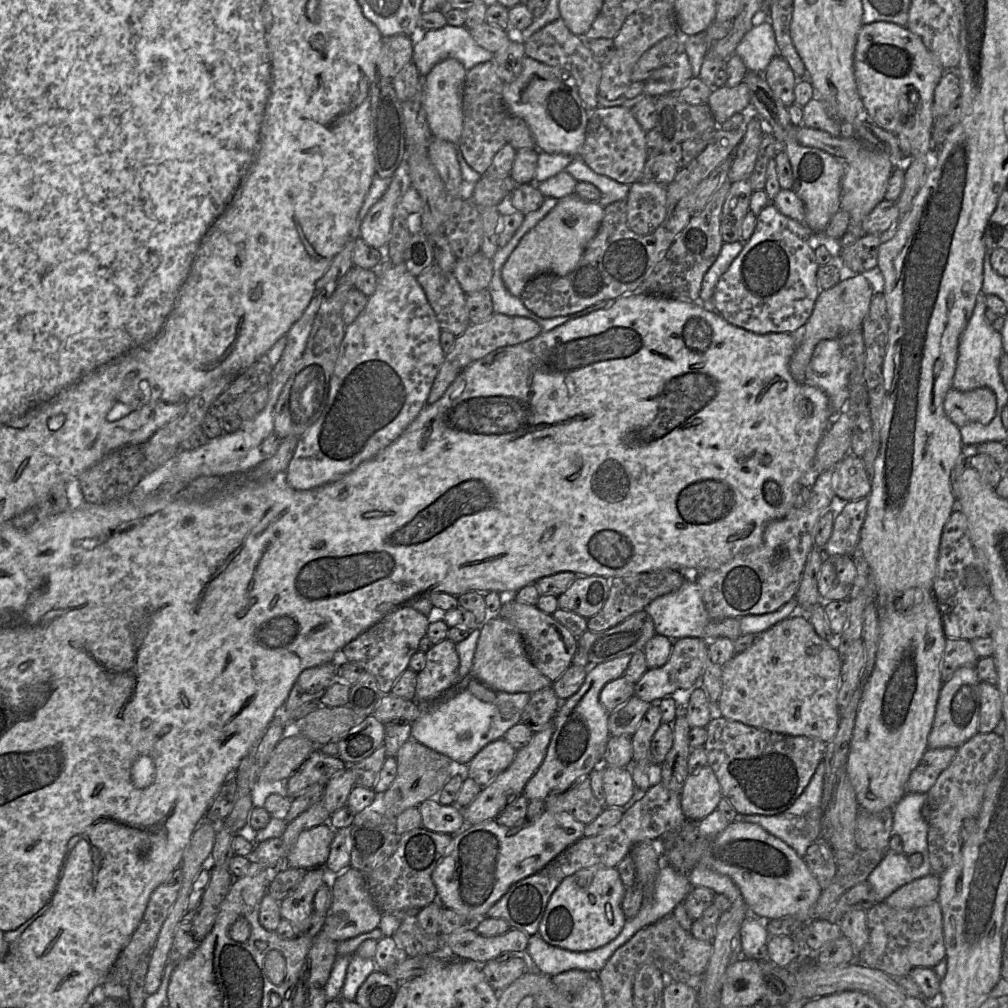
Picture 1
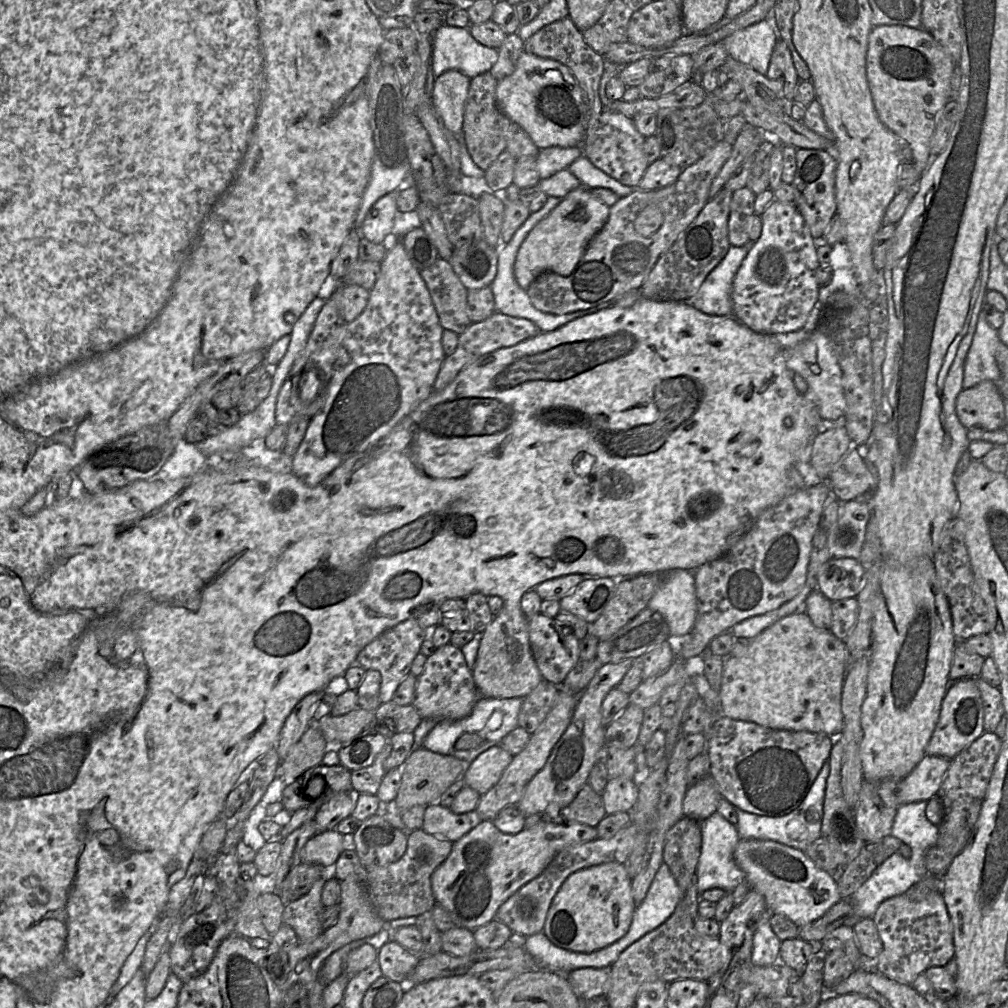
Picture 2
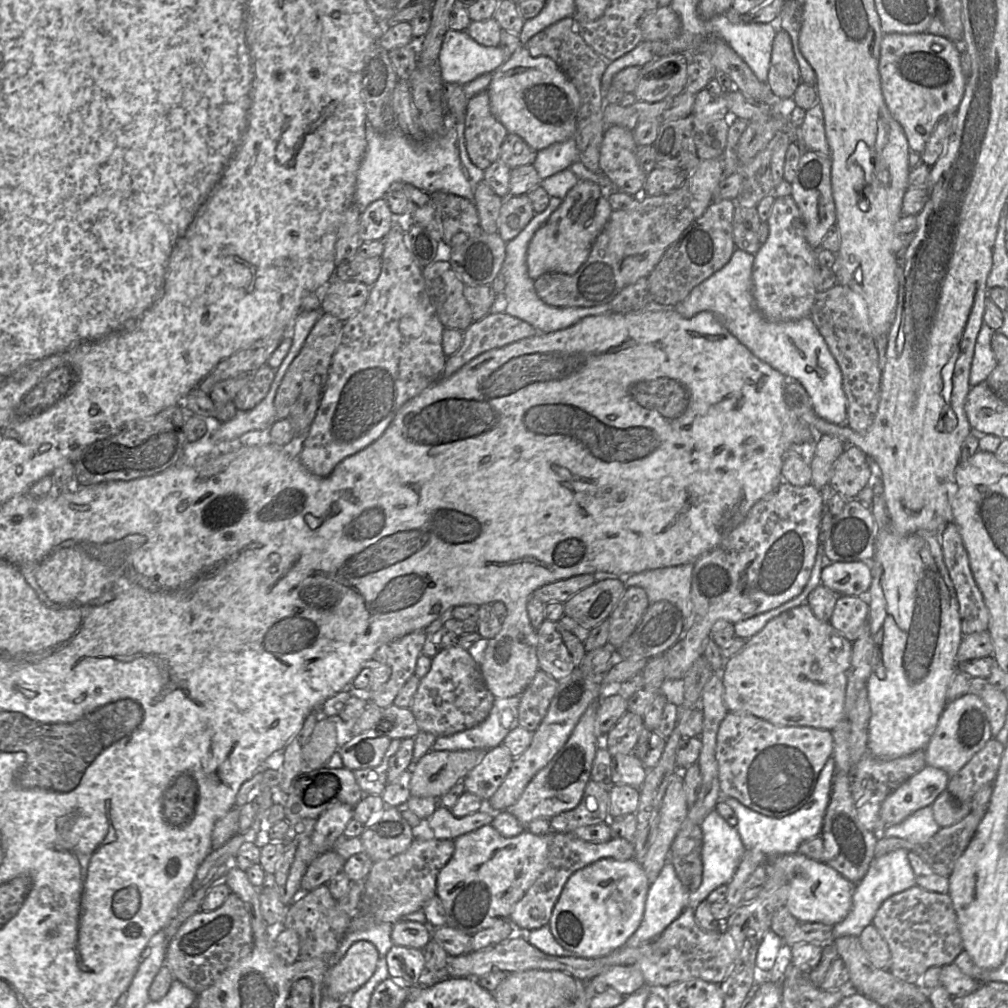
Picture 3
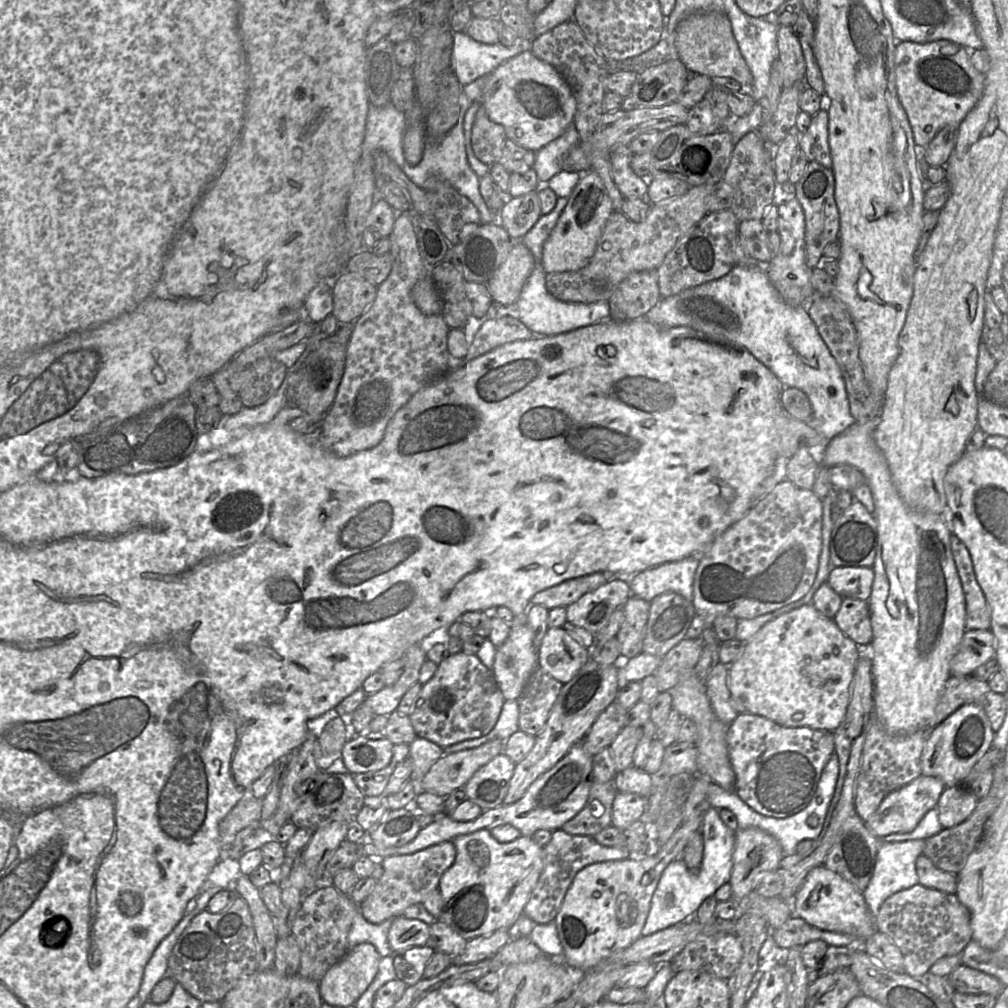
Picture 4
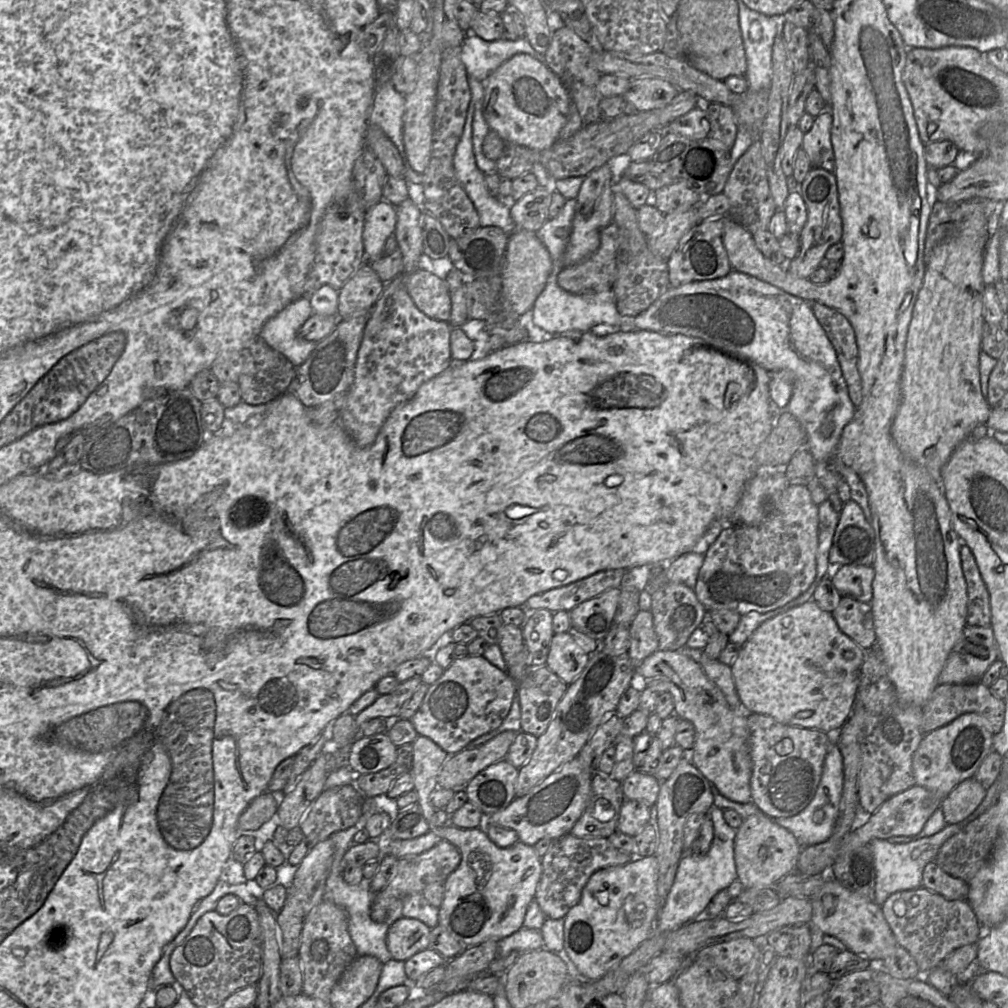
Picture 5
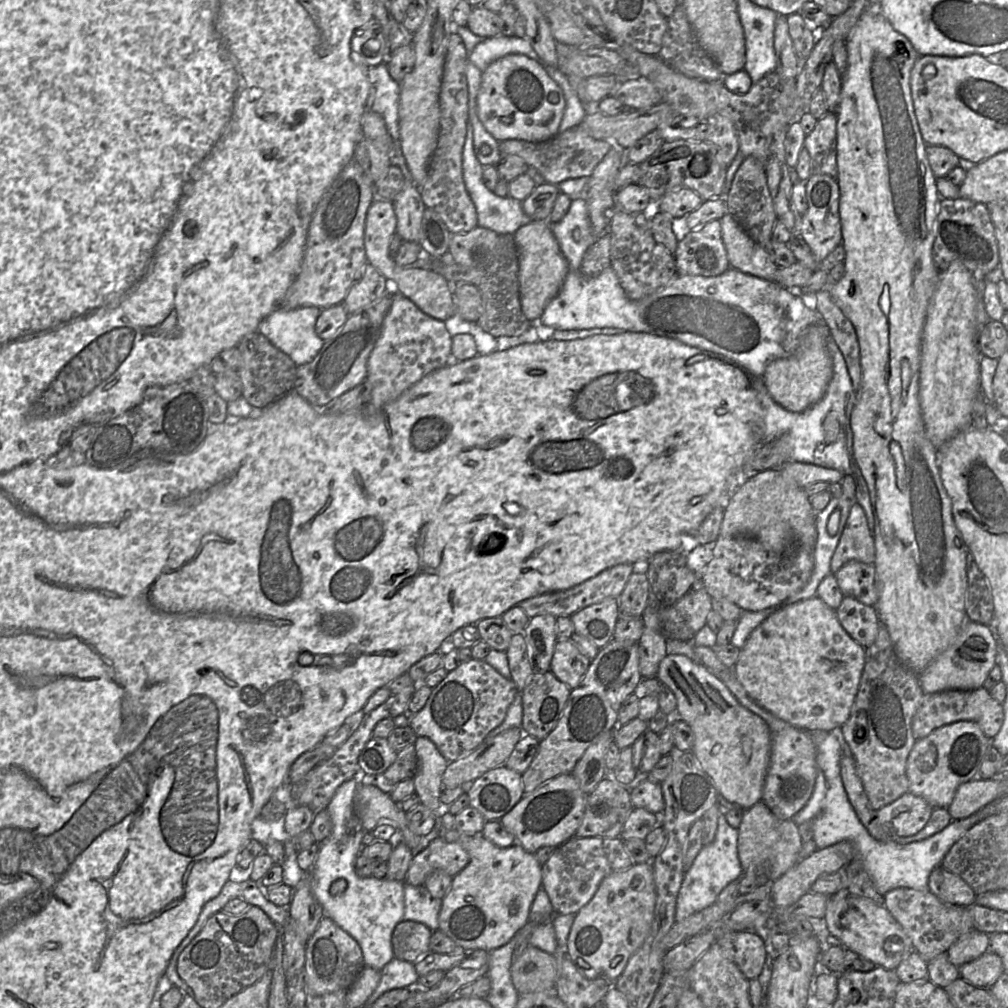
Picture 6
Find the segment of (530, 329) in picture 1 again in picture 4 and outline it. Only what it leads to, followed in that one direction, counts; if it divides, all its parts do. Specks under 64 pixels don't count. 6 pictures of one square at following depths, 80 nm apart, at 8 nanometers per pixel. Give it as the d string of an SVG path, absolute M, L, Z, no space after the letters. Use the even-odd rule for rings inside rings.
M515 317L486 318L470 343L464 361L475 359L506 343L532 337L533 332Z

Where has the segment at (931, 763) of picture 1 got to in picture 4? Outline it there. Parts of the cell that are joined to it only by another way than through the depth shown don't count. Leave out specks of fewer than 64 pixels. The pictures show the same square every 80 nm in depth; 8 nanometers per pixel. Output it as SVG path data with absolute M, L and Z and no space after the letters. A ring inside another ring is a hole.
M920 775L912 782L889 793L880 803L877 810L865 822L867 829L876 837L884 838L893 833L908 833L913 831L924 815L936 807L940 795L946 788L938 778Z

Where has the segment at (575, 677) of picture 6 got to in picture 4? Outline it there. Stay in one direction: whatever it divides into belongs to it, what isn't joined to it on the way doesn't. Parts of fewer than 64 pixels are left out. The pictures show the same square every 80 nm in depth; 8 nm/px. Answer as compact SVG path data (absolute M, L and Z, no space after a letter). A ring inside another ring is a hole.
M549 627L538 649L538 667L562 684L573 679L590 660L590 649L584 647L564 627Z

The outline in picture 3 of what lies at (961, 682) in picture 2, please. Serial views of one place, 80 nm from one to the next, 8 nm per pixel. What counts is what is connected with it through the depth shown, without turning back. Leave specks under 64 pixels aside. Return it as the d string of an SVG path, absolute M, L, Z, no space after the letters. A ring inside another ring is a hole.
M965 694L946 704L936 729L924 749L926 765L940 768L952 776L992 737L986 705L977 695Z

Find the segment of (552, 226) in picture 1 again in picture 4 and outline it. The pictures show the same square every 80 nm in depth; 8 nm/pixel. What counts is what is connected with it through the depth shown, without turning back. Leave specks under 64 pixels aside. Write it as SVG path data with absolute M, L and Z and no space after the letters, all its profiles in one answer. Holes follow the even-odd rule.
M590 170L582 174L552 229L542 250L540 265L545 273L575 272L585 267L595 253L597 243L614 207L601 177Z

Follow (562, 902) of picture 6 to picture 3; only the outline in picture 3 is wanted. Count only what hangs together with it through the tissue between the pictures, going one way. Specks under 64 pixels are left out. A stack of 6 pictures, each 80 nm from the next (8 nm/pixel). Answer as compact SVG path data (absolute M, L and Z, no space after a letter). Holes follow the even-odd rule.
M553 832L550 836L549 852L546 867L540 877L528 889L523 898L514 906L508 920L516 931L527 933L548 925L553 908L559 899L568 879L576 871L601 859L626 861L634 858L633 843L622 839L612 838L603 843L584 841L573 833Z

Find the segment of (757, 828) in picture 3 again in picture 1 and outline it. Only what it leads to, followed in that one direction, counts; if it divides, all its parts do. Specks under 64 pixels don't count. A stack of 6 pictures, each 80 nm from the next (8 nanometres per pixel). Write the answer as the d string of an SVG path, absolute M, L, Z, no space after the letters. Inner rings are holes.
M821 761L805 790L786 811L771 816L747 815L738 816L738 818L760 825L793 848L801 858L804 858L810 845L822 836L824 774L825 763Z

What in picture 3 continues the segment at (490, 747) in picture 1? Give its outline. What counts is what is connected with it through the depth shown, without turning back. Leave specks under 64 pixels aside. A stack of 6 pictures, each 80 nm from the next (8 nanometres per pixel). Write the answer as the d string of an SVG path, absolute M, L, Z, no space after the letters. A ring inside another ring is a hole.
M503 745L488 750L481 762L462 780L465 790L477 795L486 805L506 778L513 760Z

